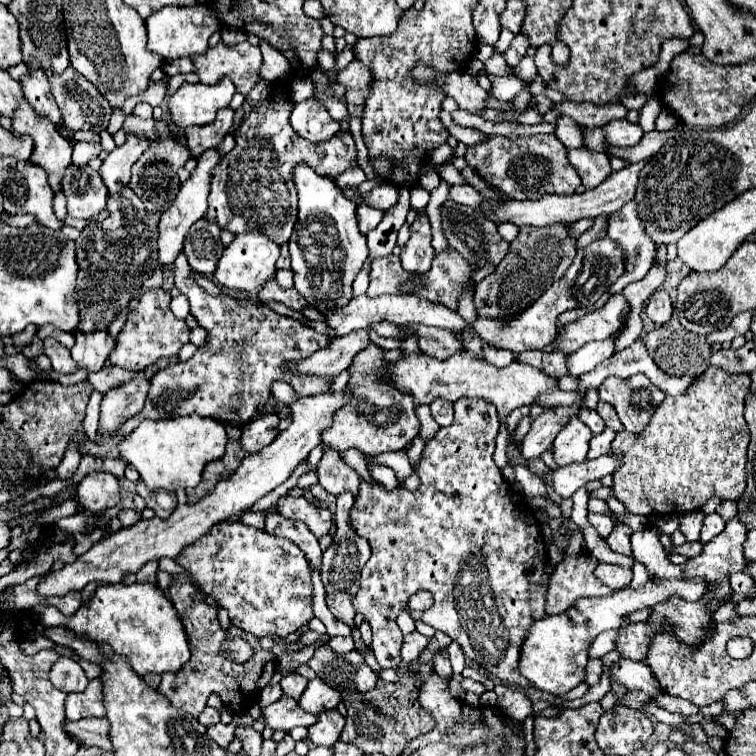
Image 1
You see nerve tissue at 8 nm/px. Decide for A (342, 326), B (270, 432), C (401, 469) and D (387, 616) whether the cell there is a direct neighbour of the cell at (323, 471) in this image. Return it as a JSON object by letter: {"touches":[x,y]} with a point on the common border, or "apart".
{"A":"apart","B":"apart","C":"apart","D":{"touches":[359,486]}}

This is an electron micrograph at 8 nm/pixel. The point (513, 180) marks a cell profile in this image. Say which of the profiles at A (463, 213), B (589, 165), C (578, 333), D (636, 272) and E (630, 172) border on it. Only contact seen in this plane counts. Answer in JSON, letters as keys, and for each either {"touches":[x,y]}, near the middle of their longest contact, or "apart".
{"A":"apart","B":{"touches":[574,166]},"C":"apart","D":"apart","E":{"touches":[541,197]}}

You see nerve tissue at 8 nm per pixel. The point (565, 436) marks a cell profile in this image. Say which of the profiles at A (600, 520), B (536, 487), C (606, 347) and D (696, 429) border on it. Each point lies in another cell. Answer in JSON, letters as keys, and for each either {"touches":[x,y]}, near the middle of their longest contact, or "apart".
{"A":"apart","B":"apart","C":"apart","D":"apart"}

